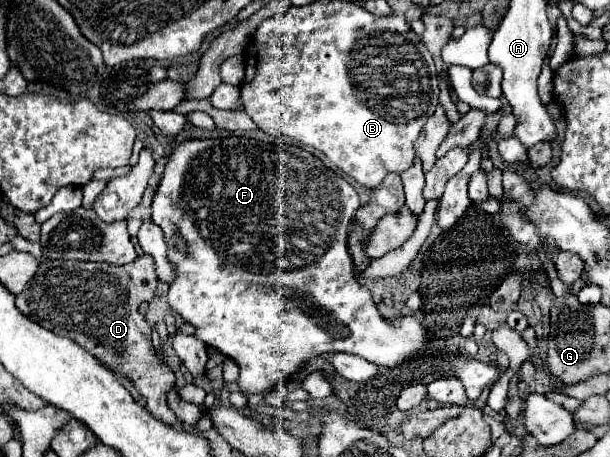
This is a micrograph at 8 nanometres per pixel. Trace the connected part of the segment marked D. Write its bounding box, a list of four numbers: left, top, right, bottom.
[17,255,179,427]

